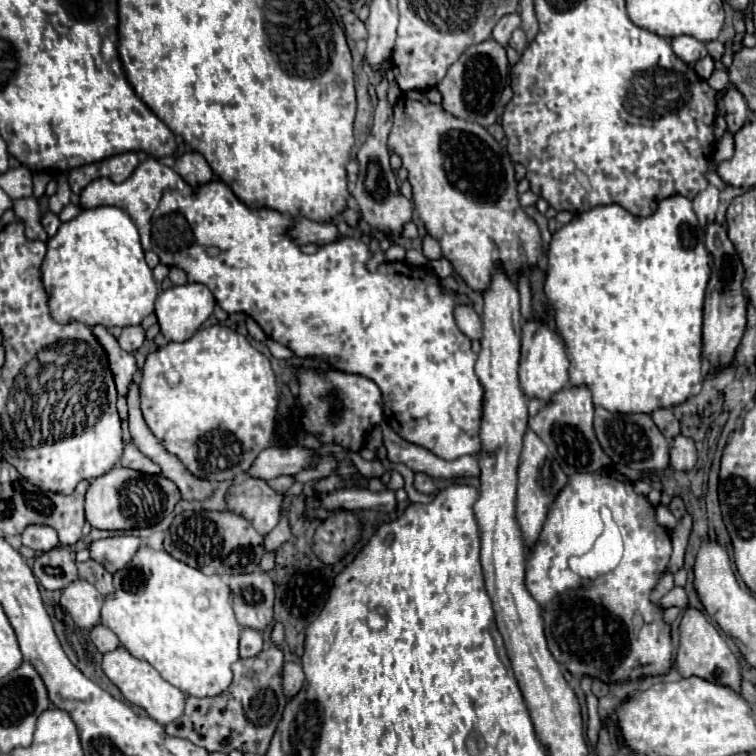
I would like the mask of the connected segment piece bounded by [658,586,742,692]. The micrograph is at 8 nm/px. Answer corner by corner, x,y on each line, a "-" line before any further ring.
674,586
666,596
660,598
660,608
670,608
677,606
684,610
682,614
682,622
680,622
680,644
678,644
678,654
676,654
676,668
678,672
688,678
688,676
700,676
704,680
716,682
716,684
724,684
730,686
732,690
740,692
741,686
741,669
740,664
724,638
718,634
718,630
706,620
706,616
690,606
686,590
680,586

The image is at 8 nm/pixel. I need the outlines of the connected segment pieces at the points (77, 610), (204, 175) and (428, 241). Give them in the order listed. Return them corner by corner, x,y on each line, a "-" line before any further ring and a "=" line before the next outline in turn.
76,580
68,588
62,590
60,604
66,608
72,616
72,620
80,628
94,628
100,622
100,608
102,608
104,596
86,580
=
192,152
192,154
184,154
178,164
176,164
176,170
178,174
192,184
192,188
198,188
206,182
210,182
214,178
212,174
212,168
208,166
206,158
198,152
=
424,236
424,256
428,260
440,260
442,258
442,250
440,250
440,244
432,238
432,236

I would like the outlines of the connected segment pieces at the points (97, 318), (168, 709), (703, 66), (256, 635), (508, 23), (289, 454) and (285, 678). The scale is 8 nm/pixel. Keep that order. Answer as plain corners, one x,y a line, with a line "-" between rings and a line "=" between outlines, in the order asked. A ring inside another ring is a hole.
100,206
82,210
76,218
64,222
58,232
48,240
48,252
44,256
42,284
48,294
48,308
58,324
84,322
88,326
132,326
140,324
148,314
154,312
156,282
152,270
144,262
144,250
140,246
138,228
132,218
114,206
=
120,646
120,648
116,648
114,652
104,654
104,658
102,658
102,670
104,670
104,674
110,678
110,682
118,686
118,690
122,692
122,696
124,696
128,702
132,702
132,704
136,704
136,706
140,706
140,708
144,708
146,714
148,714
152,720
156,720
158,724
166,726
166,724
174,722
174,720
184,712
184,700
186,700
186,696
184,696
176,686
168,684
168,682
160,676
160,672
154,670
148,662
138,660
138,658
134,658
130,652
126,652
126,648
=
706,56
706,58
702,58
702,60
698,60
698,62
694,64
694,70
696,70
696,74
698,74
700,78
708,80
710,74
712,74
712,70
714,70
714,60
712,60
710,56
=
244,628
242,636
240,636
240,656
242,658
256,656
262,650
262,644
264,644
264,640
262,640
260,632
254,632
252,628
=
514,12
514,14
506,14
498,20
498,24
494,26
494,32
492,32
492,38
502,44
502,46
508,46
508,40
512,36
512,32
520,26
520,16
=
292,446
292,448
264,448
258,458
254,460
254,464
246,470
248,476
252,478
260,478
260,480
270,480
270,478
278,478
282,474
296,474
300,470
306,468
308,458
312,456
312,452
=
284,662
284,666
282,666
282,690
284,690
284,696
292,698
302,688
302,682
304,682
302,666
294,664
294,662

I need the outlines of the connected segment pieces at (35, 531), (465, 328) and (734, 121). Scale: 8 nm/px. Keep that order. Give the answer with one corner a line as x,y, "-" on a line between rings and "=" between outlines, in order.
30,526
22,534
22,544
32,548
34,552
42,554
58,546
58,536
52,528
42,528
42,526
=
458,304
454,308
454,318
456,318
456,324
458,328
470,338
470,340
476,340
482,336
482,322
478,318
478,314
474,312
474,308
470,304
=
728,86
728,92
722,100
722,106
724,106
724,112
726,112
728,132
736,134
744,126
746,114
748,114
748,108
746,108
746,102
742,100
742,94
734,86

